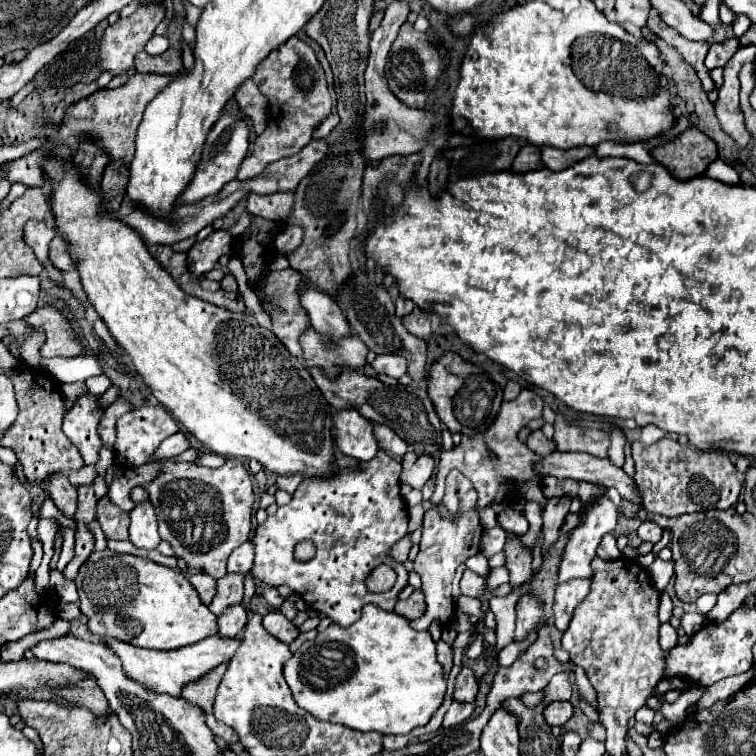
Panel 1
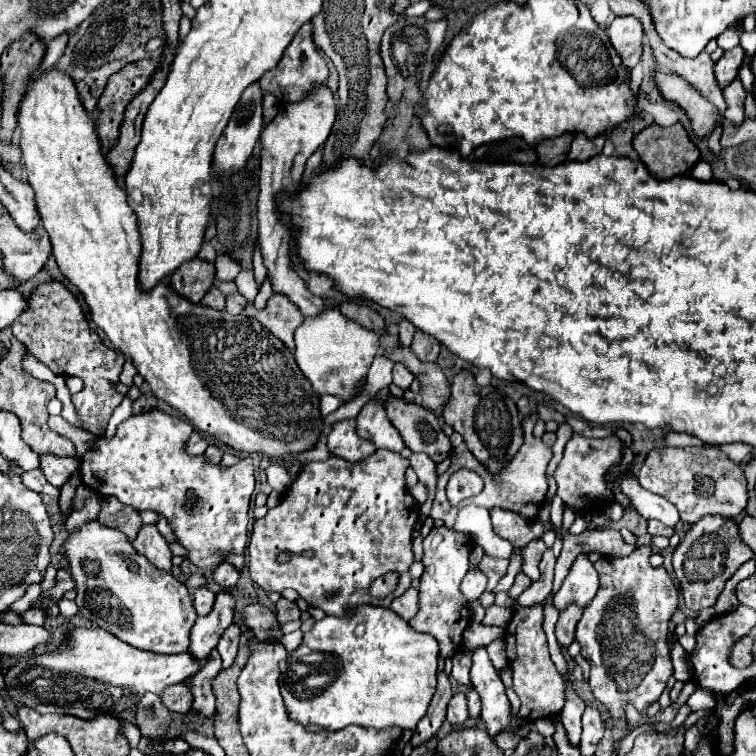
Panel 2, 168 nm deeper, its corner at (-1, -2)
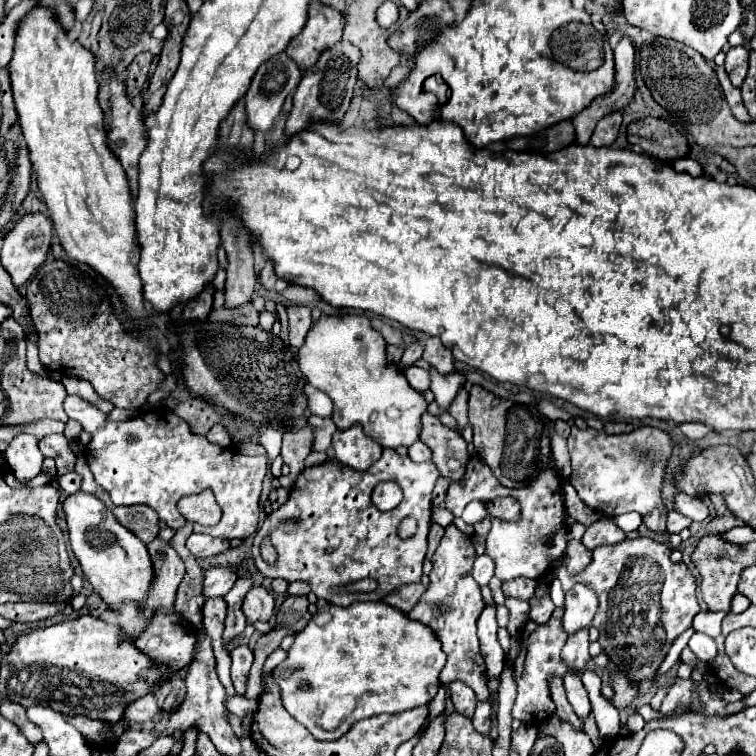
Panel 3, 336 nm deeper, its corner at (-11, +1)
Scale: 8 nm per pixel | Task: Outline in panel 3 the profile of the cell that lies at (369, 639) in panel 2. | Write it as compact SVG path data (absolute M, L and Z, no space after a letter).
M353 602L351 606L343 608L343 606L335 606L335 604L327 604L325 608L321 608L321 612L329 612L331 620L323 626L317 626L315 618L309 620L309 624L295 634L295 642L293 646L287 650L287 658L273 670L273 678L281 690L281 702L283 708L299 722L303 724L317 740L339 740L357 720L361 718L369 718L375 714L395 714L395 712L403 712L403 710L411 710L415 706L423 706L429 704L433 700L433 696L439 690L439 672L445 666L445 654L439 646L439 640L433 638L433 630L419 624L419 622L411 622L403 612L395 610L393 606L387 606L385 602Z

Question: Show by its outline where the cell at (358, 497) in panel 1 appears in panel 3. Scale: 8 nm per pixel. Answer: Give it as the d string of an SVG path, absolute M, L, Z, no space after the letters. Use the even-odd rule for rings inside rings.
M385 448L381 458L365 472L347 470L347 466L339 466L335 460L305 468L297 476L289 500L263 522L255 536L253 558L259 572L265 578L285 578L289 582L303 580L311 584L317 598L339 606L349 606L355 600L383 600L395 586L419 582L431 524L431 494L439 476L433 462L415 464L391 448ZM383 480L393 480L403 488L403 502L391 512L381 512L371 502L375 484ZM407 516L417 518L419 530L413 538L401 540L397 536L397 526ZM265 536L269 536L269 542L277 550L275 564L267 564L261 556L261 540ZM363 578L377 580L377 588L367 594L335 592L337 586L347 586Z

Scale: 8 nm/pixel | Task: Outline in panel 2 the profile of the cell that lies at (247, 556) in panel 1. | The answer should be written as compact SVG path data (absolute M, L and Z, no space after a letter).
M225 563L225 565L219 565L213 573L213 579L217 585L221 587L235 587L237 581L239 581L239 569L231 563Z

